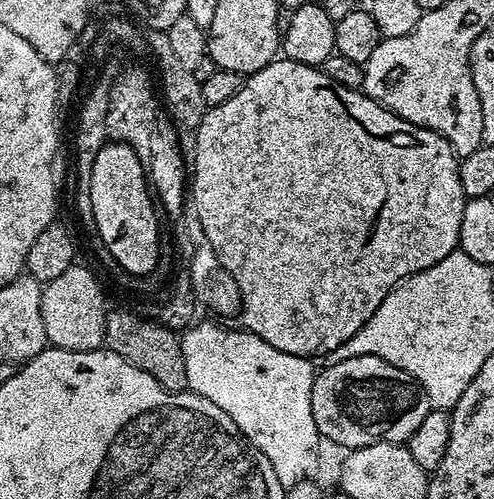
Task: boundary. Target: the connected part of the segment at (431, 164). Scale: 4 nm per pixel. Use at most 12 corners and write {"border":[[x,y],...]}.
{"border":[[280,57],[197,128],[242,325],[330,355],[457,249],[460,159]]}

